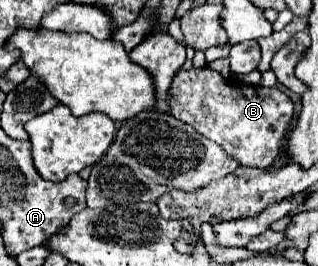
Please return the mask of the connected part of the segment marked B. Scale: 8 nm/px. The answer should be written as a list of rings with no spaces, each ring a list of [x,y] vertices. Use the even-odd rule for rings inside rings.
[[[192,67],[174,77],[170,87],[170,109],[176,119],[190,123],[204,137],[218,143],[242,167],[258,169],[272,167],[274,159],[282,153],[294,117],[294,101],[278,87],[246,87],[236,79],[224,79],[208,67]]]

